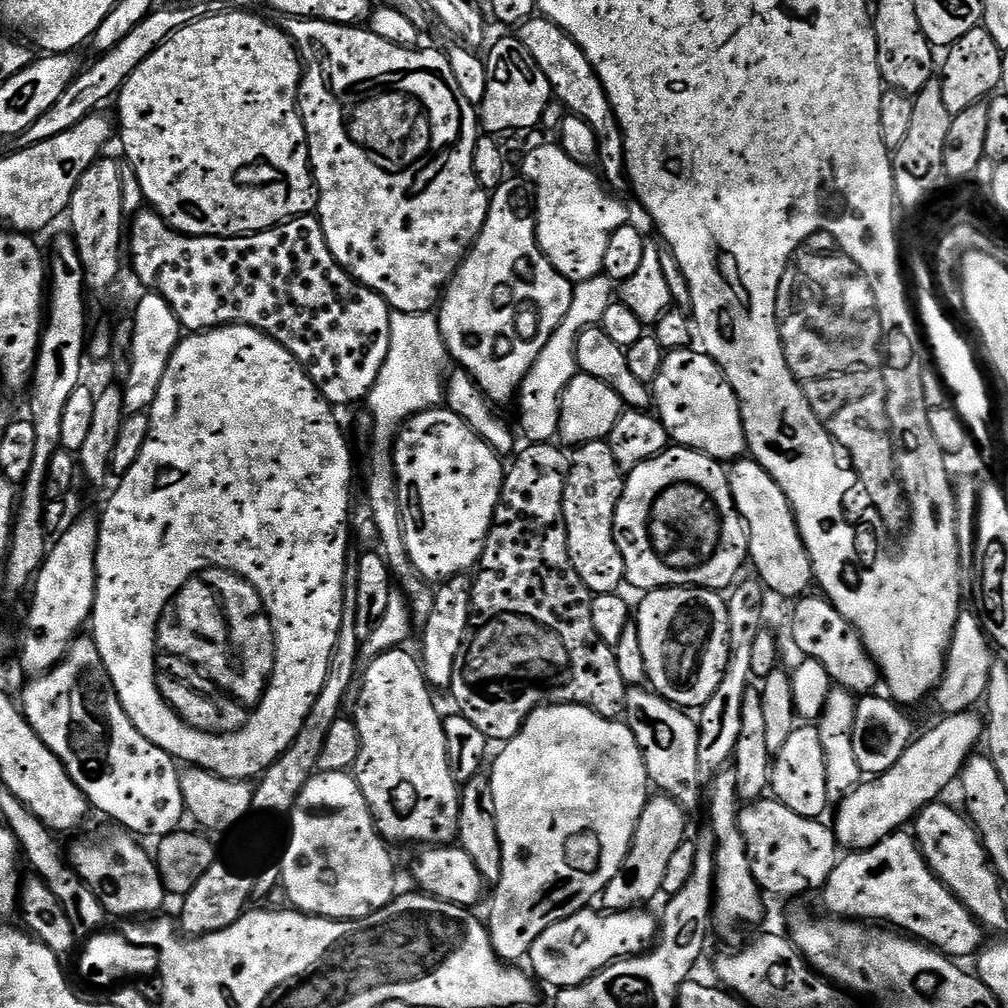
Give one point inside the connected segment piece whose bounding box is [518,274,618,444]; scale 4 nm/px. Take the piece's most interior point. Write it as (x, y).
(539, 396)

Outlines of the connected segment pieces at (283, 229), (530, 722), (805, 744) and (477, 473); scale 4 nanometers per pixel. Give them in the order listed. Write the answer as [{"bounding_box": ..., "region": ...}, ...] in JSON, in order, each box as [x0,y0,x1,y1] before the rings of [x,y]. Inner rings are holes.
[{"bounding_box":[126,210,392,406],"region":[[[141,210],[135,213],[136,225],[131,225],[130,235],[126,240],[126,252],[132,256],[132,268],[136,271],[136,276],[145,285],[145,289],[157,292],[166,302],[170,302],[170,310],[178,318],[181,329],[185,333],[207,332],[209,328],[224,328],[227,324],[245,324],[251,328],[257,328],[259,332],[264,332],[270,338],[274,338],[306,370],[308,377],[318,386],[318,390],[327,398],[329,404],[339,406],[339,404],[356,404],[367,401],[368,392],[374,386],[378,378],[378,370],[382,370],[382,362],[386,362],[386,354],[390,350],[390,318],[392,312],[388,303],[374,290],[370,290],[364,284],[359,284],[343,266],[341,266],[334,254],[330,254],[330,246],[326,246],[326,234],[322,234],[322,226],[315,215],[298,216],[294,220],[287,220],[284,224],[279,224],[276,228],[267,228],[265,232],[254,232],[251,236],[187,236],[181,232],[176,232],[164,221],[161,216],[151,210]]]},{"bounding_box":[486,704,652,963],"region":[[[550,704],[536,708],[528,715],[522,730],[514,739],[507,741],[501,748],[502,752],[497,756],[492,769],[489,771],[491,778],[491,790],[494,795],[495,818],[498,821],[498,836],[502,844],[502,874],[499,882],[494,886],[494,896],[490,906],[490,912],[486,915],[486,927],[491,938],[491,945],[505,963],[515,963],[527,957],[529,950],[543,930],[548,929],[554,922],[562,921],[574,913],[587,909],[595,897],[603,893],[607,886],[618,874],[624,865],[626,854],[633,842],[634,830],[637,828],[638,818],[642,816],[642,810],[648,804],[652,783],[647,774],[647,768],[639,743],[630,726],[621,719],[612,720],[597,714],[589,707],[580,704]]]},{"bounding_box":[770,726,830,820],"region":[[[797,726],[794,734],[786,741],[786,746],[775,753],[772,762],[772,782],[770,792],[794,814],[802,814],[802,818],[820,820],[823,812],[830,808],[826,794],[826,758],[822,754],[822,738],[819,727]]]},{"bounding_box":[392,406,505,586],"region":[[[447,406],[431,408],[412,417],[396,438],[392,460],[396,463],[400,517],[412,571],[432,586],[471,573],[479,565],[490,534],[504,485],[505,461]]]}]

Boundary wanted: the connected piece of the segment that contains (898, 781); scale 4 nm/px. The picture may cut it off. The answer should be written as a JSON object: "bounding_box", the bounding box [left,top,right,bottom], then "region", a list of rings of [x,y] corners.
{"bounding_box":[834,710,986,850],"region":[[[969,710],[962,713],[954,713],[945,715],[940,721],[933,726],[929,732],[924,732],[915,737],[908,749],[890,767],[885,773],[879,776],[873,776],[865,779],[853,792],[846,794],[844,799],[835,805],[836,808],[836,824],[834,823],[834,831],[837,841],[841,845],[845,844],[845,849],[859,850],[861,848],[869,848],[878,842],[882,842],[882,838],[886,838],[892,832],[901,831],[907,822],[915,821],[920,811],[928,804],[939,801],[940,796],[947,790],[951,784],[957,783],[958,777],[964,771],[964,765],[967,764],[969,756],[977,751],[976,743],[981,743],[982,737],[986,732],[986,720],[983,715],[980,716],[976,710]]]}

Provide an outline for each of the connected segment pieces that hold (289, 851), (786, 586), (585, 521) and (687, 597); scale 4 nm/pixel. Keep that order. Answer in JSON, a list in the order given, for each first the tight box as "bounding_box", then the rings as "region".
[{"bounding_box":[278,771,398,920],"region":[[[317,771],[315,775],[311,776],[306,784],[302,786],[302,790],[297,796],[297,802],[293,806],[290,815],[290,826],[291,824],[292,829],[288,832],[288,845],[284,848],[284,857],[278,861],[278,867],[280,869],[280,883],[286,888],[286,892],[289,894],[289,905],[295,911],[303,912],[306,916],[321,916],[327,920],[361,920],[378,910],[382,910],[391,900],[396,899],[398,895],[398,889],[396,889],[396,868],[392,865],[391,854],[388,853],[389,845],[376,828],[370,806],[366,802],[356,777],[351,771]]]},{"bounding_box":[727,458,814,598],"region":[[[741,458],[735,461],[727,469],[727,474],[736,509],[740,512],[744,525],[748,528],[748,558],[751,567],[756,567],[755,575],[760,583],[769,593],[777,592],[780,596],[799,598],[805,595],[811,589],[808,587],[813,587],[814,584],[812,559],[800,537],[790,502],[786,498],[786,494],[782,494],[782,486],[778,486],[778,482],[774,482],[774,478],[770,478],[768,471],[757,460],[751,458]]]},{"bounding_box":[562,440,626,596],"region":[[[607,440],[579,445],[570,459],[572,465],[562,502],[570,562],[578,570],[578,578],[596,596],[619,593],[620,584],[625,583],[626,562],[622,562],[622,550],[618,550],[614,538],[614,514],[622,498],[626,474],[618,466]]]},{"bounding_box":[634,588,728,710],"region":[[[655,588],[653,592],[643,593],[644,601],[640,609],[635,609],[634,623],[638,630],[638,642],[642,642],[642,658],[646,662],[647,683],[670,703],[683,710],[699,710],[706,702],[710,702],[710,694],[718,690],[718,682],[722,682],[722,674],[726,674],[728,661],[728,605],[719,591],[710,588]]]}]

